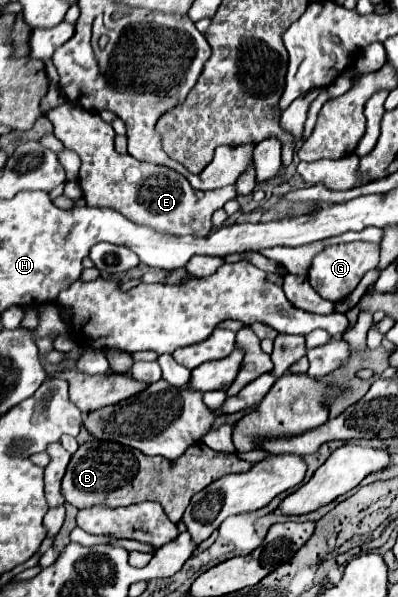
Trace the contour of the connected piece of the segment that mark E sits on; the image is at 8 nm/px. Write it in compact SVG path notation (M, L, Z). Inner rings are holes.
M65 103L51 113L47 113L53 123L53 135L81 157L79 187L87 205L93 207L113 207L123 213L129 221L137 225L153 227L159 233L171 235L197 235L206 237L213 229L213 211L221 209L227 201L237 197L233 185L215 191L197 191L191 183L163 165L141 163L131 155L119 155L113 149L113 135L109 123L105 123L97 113L85 111L77 103Z

